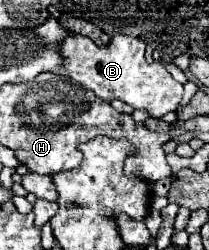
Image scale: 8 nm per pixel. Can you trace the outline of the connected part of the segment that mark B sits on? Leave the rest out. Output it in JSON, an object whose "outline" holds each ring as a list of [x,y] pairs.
{"outline":[[[68,35],[58,45],[62,67],[72,81],[84,85],[102,101],[110,103],[114,99],[120,99],[134,109],[148,111],[152,117],[164,117],[166,113],[178,109],[184,89],[164,69],[164,63],[148,63],[144,59],[144,49],[146,43],[130,35],[114,35],[112,43],[106,47],[98,47],[82,35]]]}

